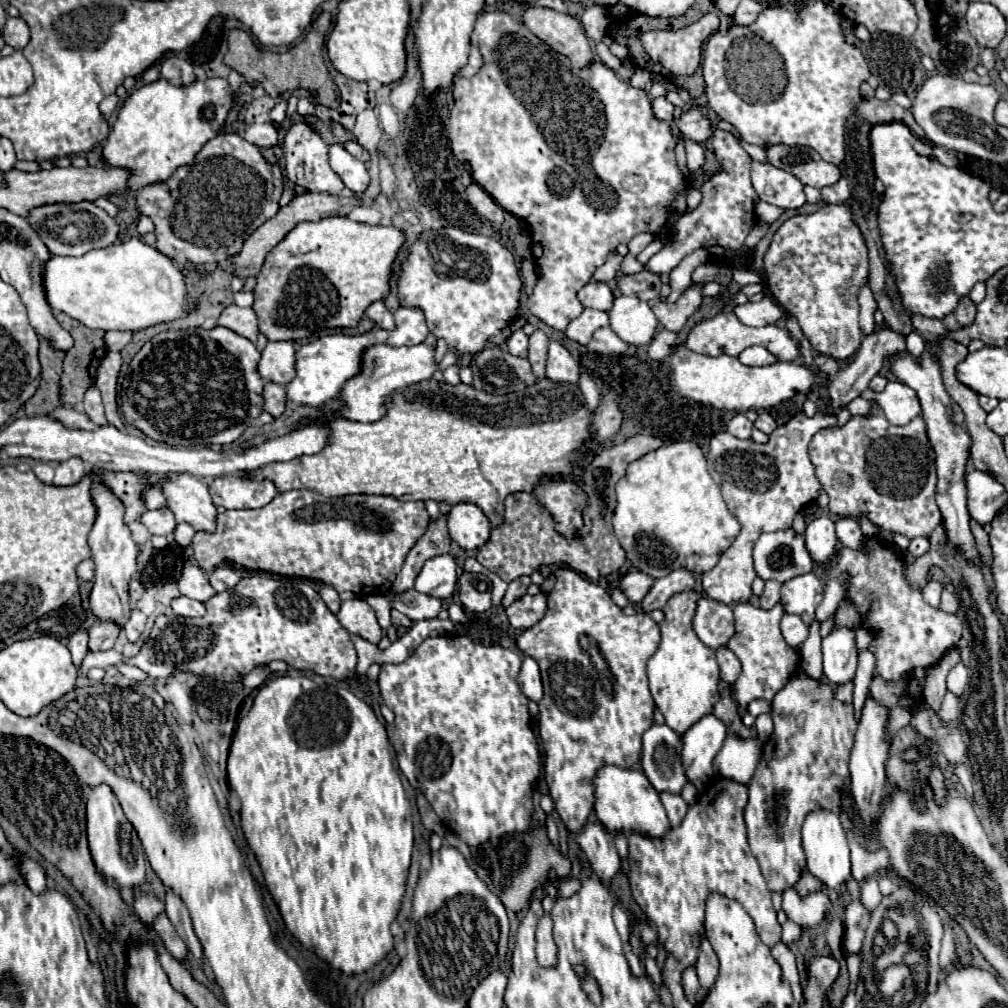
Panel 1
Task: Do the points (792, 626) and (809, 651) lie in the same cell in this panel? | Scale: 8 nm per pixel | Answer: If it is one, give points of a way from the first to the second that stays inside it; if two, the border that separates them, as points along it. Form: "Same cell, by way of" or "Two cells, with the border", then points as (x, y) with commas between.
Two cells, with the border (796, 649), (808, 637), (809, 625)

